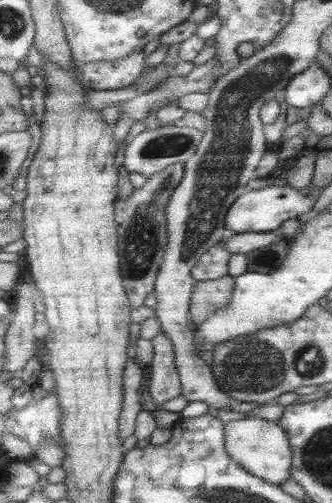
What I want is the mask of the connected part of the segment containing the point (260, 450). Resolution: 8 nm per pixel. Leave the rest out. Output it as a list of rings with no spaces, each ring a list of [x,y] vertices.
[[[234,416],[224,423],[224,433],[227,454],[249,474],[274,485],[283,484],[291,479],[292,448],[281,425],[253,416]]]

